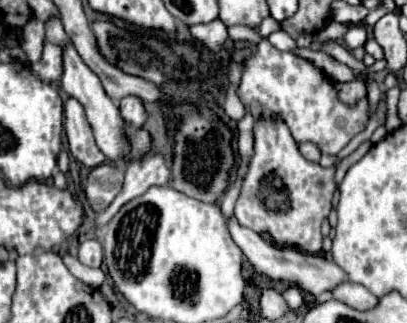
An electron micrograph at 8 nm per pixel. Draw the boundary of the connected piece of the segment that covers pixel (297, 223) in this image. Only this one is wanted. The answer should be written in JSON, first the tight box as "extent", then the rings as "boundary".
{"extent":[235,116,335,254],"boundary":[[[261,116],[253,126],[255,148],[235,204],[235,218],[253,232],[269,232],[279,246],[297,246],[309,254],[321,252],[321,222],[331,212],[335,166],[323,168],[303,158],[289,126],[273,116]]]}

